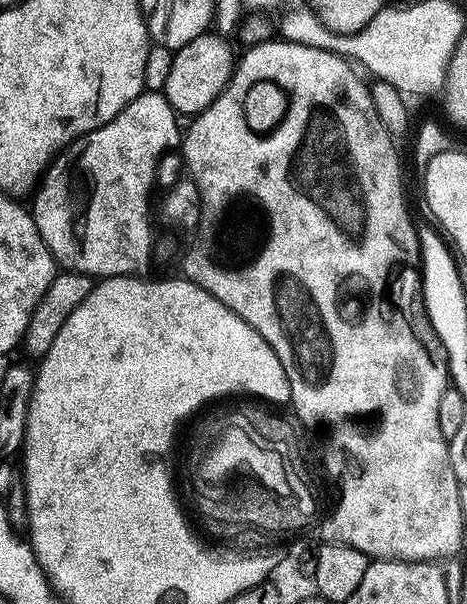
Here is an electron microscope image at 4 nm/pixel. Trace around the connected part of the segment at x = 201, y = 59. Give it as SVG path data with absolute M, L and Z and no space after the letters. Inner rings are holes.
M215 35L199 36L194 38L194 42L175 49L170 66L170 78L166 78L166 86L162 91L172 109L181 117L195 117L197 112L202 112L205 108L210 107L232 78L234 71L232 48L224 41L227 39L223 35Z

